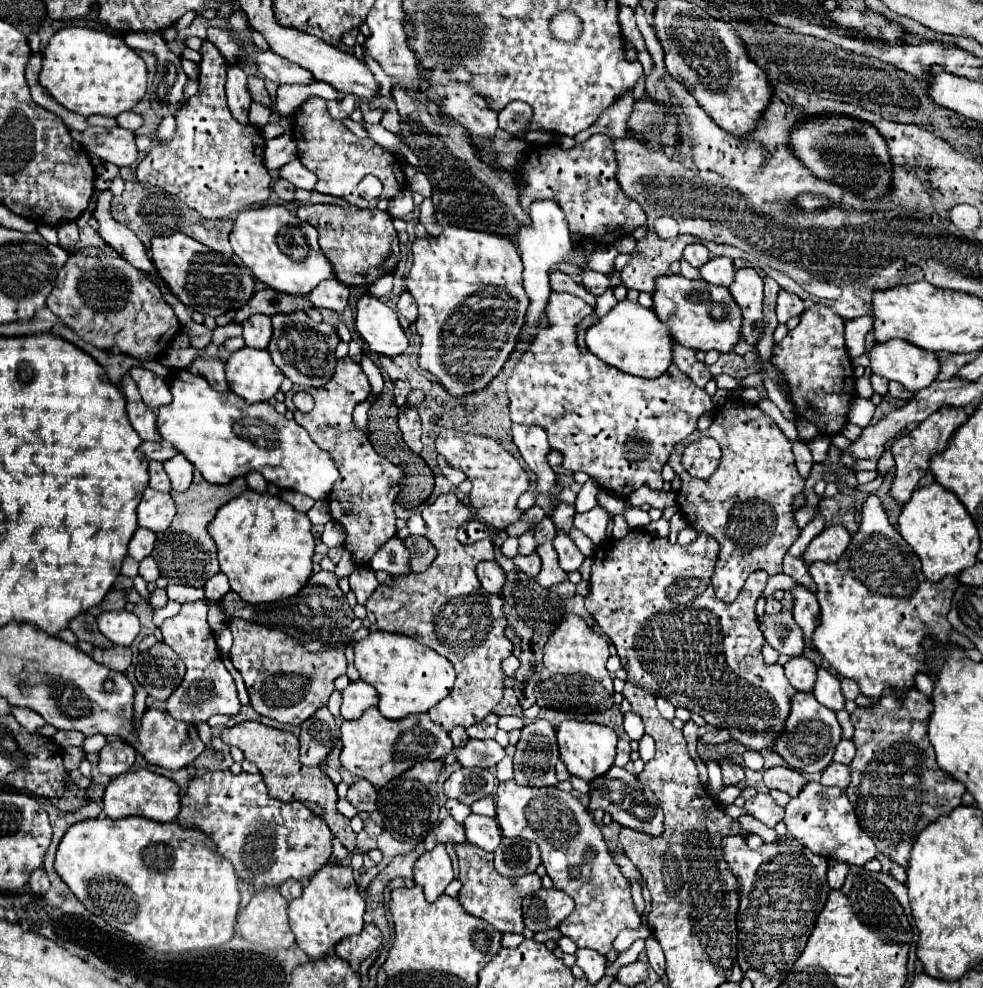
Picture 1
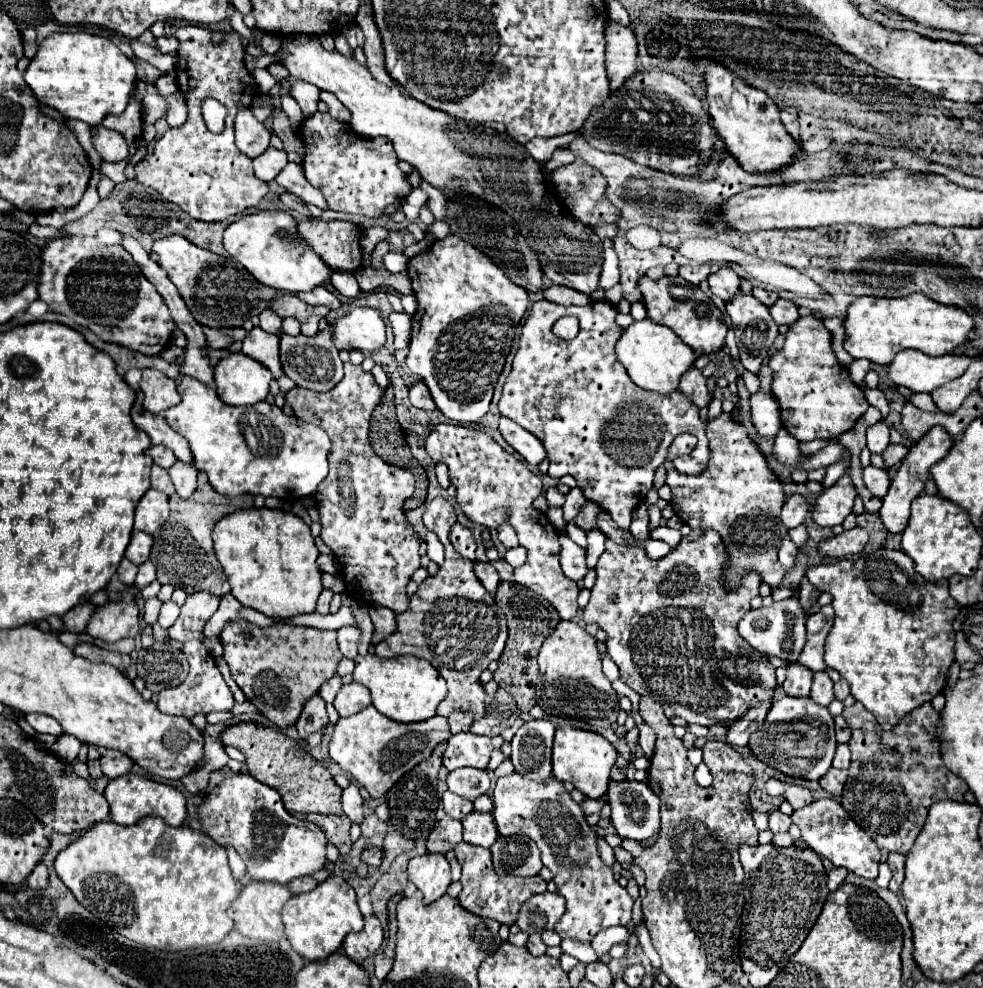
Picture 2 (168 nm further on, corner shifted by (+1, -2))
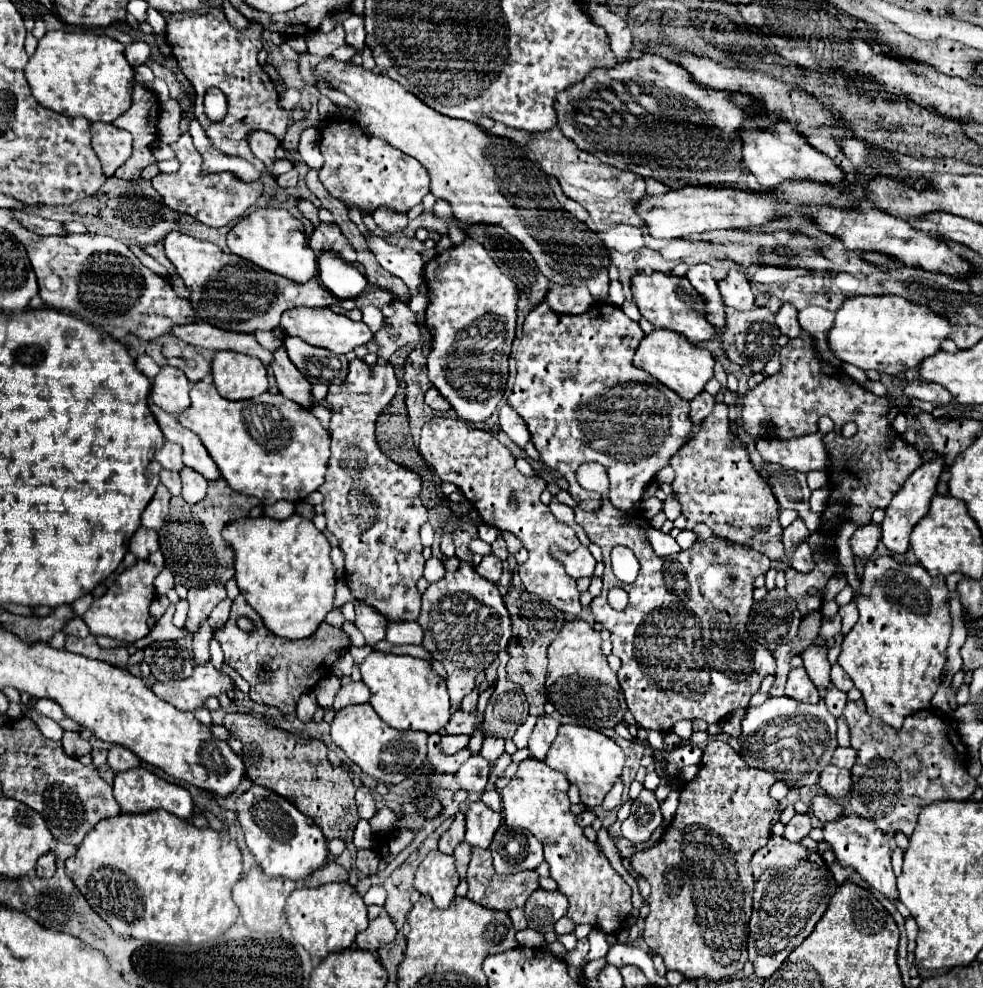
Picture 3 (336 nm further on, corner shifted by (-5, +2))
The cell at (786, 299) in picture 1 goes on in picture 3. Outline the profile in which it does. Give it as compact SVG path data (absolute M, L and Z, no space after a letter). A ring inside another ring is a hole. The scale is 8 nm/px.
M784 302L780 312L776 314L776 326L780 328L780 334L788 336L788 338L798 338L802 336L802 330L798 326L798 312L792 304Z

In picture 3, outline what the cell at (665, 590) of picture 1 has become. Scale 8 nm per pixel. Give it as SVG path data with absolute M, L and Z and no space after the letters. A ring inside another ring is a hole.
M610 500L604 502L600 510L586 512L580 508L574 508L576 522L586 530L588 538L602 548L604 556L604 588L598 598L592 600L590 608L594 618L610 632L610 640L614 644L612 654L616 654L622 660L622 666L618 670L618 680L624 690L624 698L628 704L628 710L634 714L638 726L646 730L656 730L666 734L674 722L678 720L694 720L700 718L708 724L720 722L724 716L732 714L734 710L746 708L752 694L760 688L760 682L776 672L776 660L768 648L752 640L752 636L746 630L746 620L750 614L750 608L754 604L752 590L754 590L754 578L758 574L766 574L770 568L768 556L746 548L742 544L734 544L730 540L712 536L708 540L700 540L688 550L682 550L676 556L656 556L650 542L642 532L638 532L638 520L644 520L644 514L638 510L634 516L622 516L618 508L610 504ZM616 544L628 546L636 558L640 560L640 574L634 584L620 582L612 568L610 568L610 550ZM610 588L622 588L628 592L628 606L618 612L610 608L606 594Z

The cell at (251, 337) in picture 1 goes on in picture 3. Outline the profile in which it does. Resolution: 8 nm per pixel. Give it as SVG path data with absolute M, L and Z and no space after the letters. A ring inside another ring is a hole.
M284 348L274 352L274 362L270 364L270 368L272 368L272 374L276 378L276 386L282 396L286 396L288 400L294 400L300 408L306 408L306 410L310 410L314 406L312 384L290 362Z

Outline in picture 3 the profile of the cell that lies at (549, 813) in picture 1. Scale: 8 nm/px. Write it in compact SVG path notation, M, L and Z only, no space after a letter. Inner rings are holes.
M528 758L518 766L508 786L502 788L502 818L508 828L526 828L542 842L550 878L570 902L566 916L574 924L592 924L612 934L622 928L632 910L632 890L614 872L608 858L596 848L596 842L590 842L576 824L576 816L570 812L570 800L566 796L568 786L570 782L564 774Z

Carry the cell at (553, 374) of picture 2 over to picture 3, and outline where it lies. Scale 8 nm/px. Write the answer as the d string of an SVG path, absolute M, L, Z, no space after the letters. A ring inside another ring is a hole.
M542 302L526 316L516 352L518 374L508 404L524 418L540 462L568 480L568 492L576 502L602 498L598 492L586 492L576 482L580 464L600 462L610 478L610 502L622 512L636 512L646 484L652 482L656 472L686 444L686 434L692 428L688 416L690 404L662 382L654 380L654 376L634 368L634 352L642 338L644 332L638 322L632 322L620 308L610 304L596 304L578 316L560 316Z

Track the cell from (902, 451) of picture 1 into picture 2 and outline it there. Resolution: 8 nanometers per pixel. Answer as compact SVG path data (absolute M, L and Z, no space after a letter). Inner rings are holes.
M934 426L930 428L928 434L924 434L912 448L908 448L908 454L904 456L896 476L892 478L892 484L888 488L888 494L882 498L882 508L880 508L880 518L886 526L888 532L896 534L896 532L902 532L906 528L906 522L910 518L910 504L916 496L920 496L922 488L924 488L924 482L928 480L928 470L946 456L946 452L950 450L950 446L954 444L952 436L948 436L948 432L944 432L944 428L940 426Z

